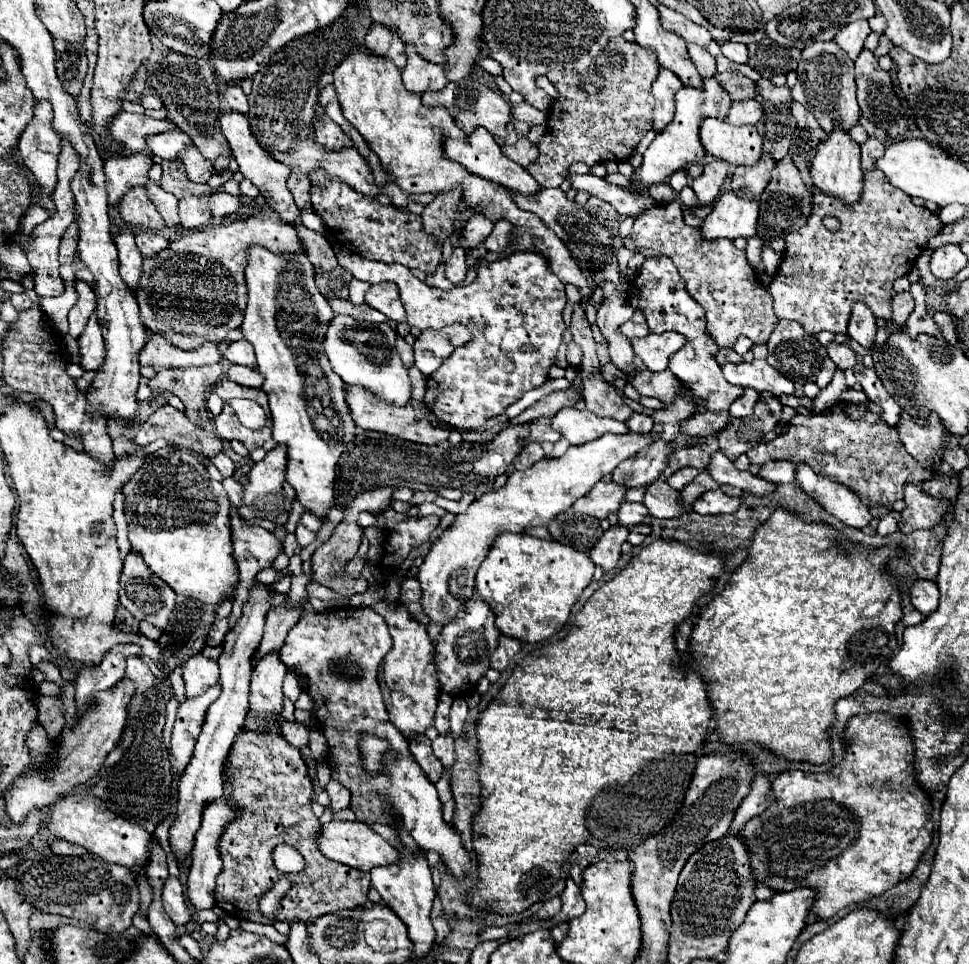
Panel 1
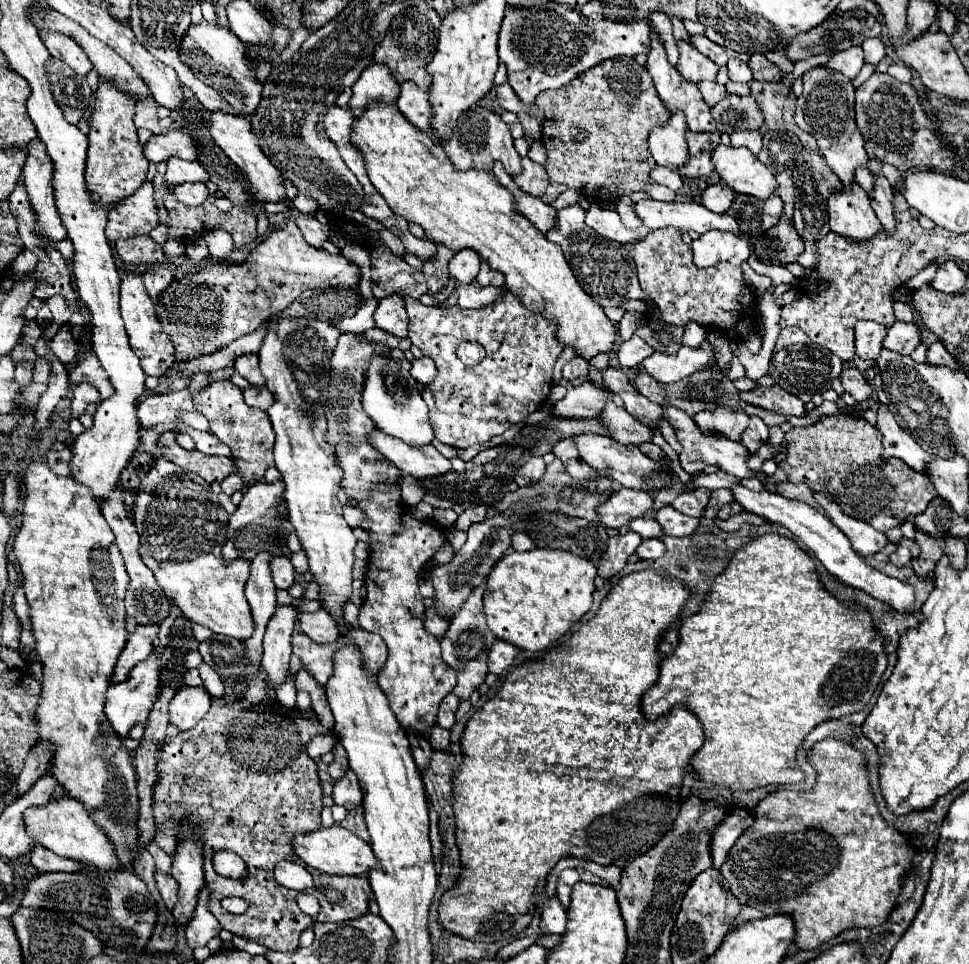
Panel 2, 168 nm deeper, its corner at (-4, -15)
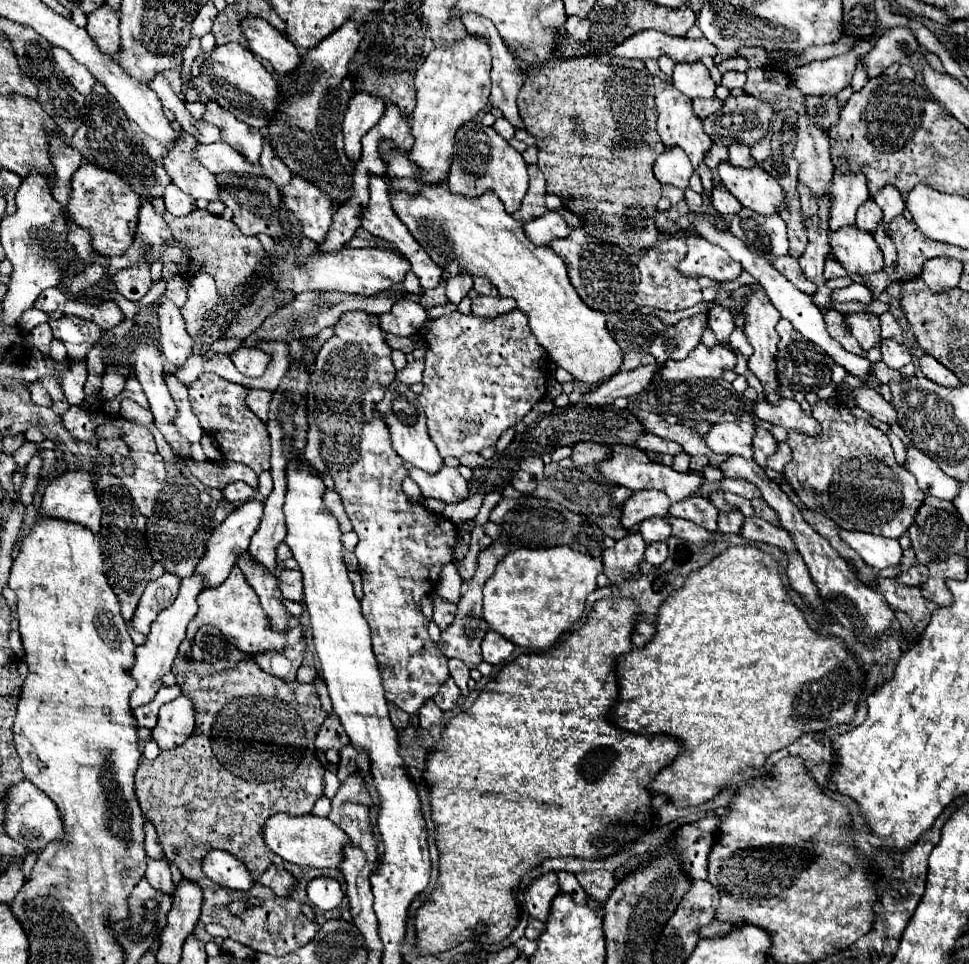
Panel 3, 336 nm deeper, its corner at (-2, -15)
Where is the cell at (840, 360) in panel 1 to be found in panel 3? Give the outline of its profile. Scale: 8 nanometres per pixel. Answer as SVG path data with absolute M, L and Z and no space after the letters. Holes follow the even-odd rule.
M864 385L862 389L856 389L856 403L858 403L860 409L868 411L878 421L884 421L888 425L892 425L892 423L898 421L896 409L880 393L876 393L868 385Z

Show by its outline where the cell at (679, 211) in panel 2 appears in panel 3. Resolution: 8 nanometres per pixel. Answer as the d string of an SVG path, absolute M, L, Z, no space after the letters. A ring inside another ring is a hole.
M698 215L696 223L694 223L694 229L696 229L704 239L708 239L710 243L716 243L716 245L724 247L724 249L728 251L728 255L730 255L734 261L738 261L738 263L744 267L744 271L748 271L748 273L756 279L756 283L766 291L768 299L770 299L772 305L782 313L782 317L788 319L788 321L794 325L794 329L796 329L798 333L802 333L808 341L820 345L820 347L834 359L834 363L842 365L850 375L856 375L856 377L860 377L860 379L866 379L866 377L872 373L872 363L870 363L864 355L848 353L840 343L836 343L836 341L828 335L826 323L824 323L824 317L822 317L822 311L812 303L812 297L810 297L810 295L804 295L802 291L798 291L798 289L796 289L788 279L784 279L762 255L758 255L756 251L748 249L748 247L746 247L740 239L736 239L730 231L720 231L720 229L712 223L712 219L710 219L708 215Z

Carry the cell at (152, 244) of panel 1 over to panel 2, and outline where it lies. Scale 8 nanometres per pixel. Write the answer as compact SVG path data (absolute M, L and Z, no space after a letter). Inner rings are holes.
M154 265L154 267L150 267L148 271L142 273L144 285L146 285L146 289L148 289L148 293L150 293L150 297L152 297L154 303L158 301L158 295L170 285L172 275L174 275L172 269L168 269L164 265Z

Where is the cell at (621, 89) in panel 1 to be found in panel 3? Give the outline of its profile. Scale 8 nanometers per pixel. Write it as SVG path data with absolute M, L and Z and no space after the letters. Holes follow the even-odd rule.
M580 55L580 57L572 57L572 59L546 61L538 69L534 67L528 71L528 77L526 77L526 81L518 93L518 109L520 109L520 117L526 125L526 131L536 139L536 147L538 147L538 163L536 165L540 167L540 171L546 177L546 191L558 195L562 199L564 207L582 219L584 231L592 237L598 237L600 241L606 241L606 243L620 247L626 255L636 255L636 253L644 251L646 247L656 247L660 233L654 225L654 213L656 213L656 203L660 201L660 187L662 185L654 179L652 163L656 161L656 155L664 151L664 145L660 143L660 137L656 133L658 115L656 115L656 105L654 105L654 87L652 87L652 75L646 69L644 61L634 61L634 59L614 57L614 55ZM596 221L602 221L606 225L604 233L592 231L592 225Z

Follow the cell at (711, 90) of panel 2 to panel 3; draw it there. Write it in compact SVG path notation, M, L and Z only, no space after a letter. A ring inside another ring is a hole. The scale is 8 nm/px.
M714 97L714 99L694 99L692 105L694 105L692 111L694 111L694 115L696 115L698 119L706 119L708 115L720 111L720 107L722 107L722 103L720 103L716 97Z

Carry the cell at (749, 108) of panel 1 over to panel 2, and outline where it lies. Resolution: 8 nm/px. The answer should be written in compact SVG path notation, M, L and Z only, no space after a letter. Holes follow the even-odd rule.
M736 131L734 135L730 135L730 139L732 139L732 147L748 147L754 155L758 155L762 149L760 131Z

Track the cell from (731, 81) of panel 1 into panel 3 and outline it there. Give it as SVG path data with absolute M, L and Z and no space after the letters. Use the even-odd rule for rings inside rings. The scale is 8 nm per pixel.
M752 95L728 97L718 113L710 115L708 119L704 119L704 131L708 133L708 137L716 145L730 147L732 143L744 143L746 147L752 147L752 145L756 145L758 141L762 141L766 137L768 125L770 125L770 119L772 117L774 117L772 107L768 103L752 97Z

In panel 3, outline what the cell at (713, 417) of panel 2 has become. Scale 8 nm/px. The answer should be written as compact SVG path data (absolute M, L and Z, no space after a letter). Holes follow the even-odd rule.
M718 423L712 425L710 433L704 437L708 447L720 455L740 455L752 459L752 437L756 425L752 423Z

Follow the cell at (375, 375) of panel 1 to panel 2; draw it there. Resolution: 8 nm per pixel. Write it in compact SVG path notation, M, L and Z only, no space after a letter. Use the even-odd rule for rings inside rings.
M382 353L372 355L372 359L368 363L366 385L362 387L362 407L364 407L366 415L384 433L394 435L410 445L420 447L420 445L426 445L434 439L432 427L428 423L428 407L418 391L418 383L390 355L382 355Z

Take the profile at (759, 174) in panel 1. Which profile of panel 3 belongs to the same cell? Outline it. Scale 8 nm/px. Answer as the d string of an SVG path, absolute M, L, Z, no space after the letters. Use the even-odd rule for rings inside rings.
M742 209L740 213L732 215L730 219L730 231L748 243L754 251L760 251L760 255L788 255L788 235L786 235L786 223L780 215L758 215L750 209Z

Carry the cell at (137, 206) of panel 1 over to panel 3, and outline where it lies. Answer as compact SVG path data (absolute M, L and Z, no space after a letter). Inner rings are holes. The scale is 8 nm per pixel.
M138 263L134 267L122 269L122 271L116 273L114 283L116 283L116 291L120 295L124 295L130 301L140 301L148 293L148 289L152 287L150 265Z

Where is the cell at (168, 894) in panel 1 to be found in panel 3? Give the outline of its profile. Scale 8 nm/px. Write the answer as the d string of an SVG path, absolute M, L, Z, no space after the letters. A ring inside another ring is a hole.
M146 857L146 879L152 887L172 895L174 893L174 885L170 879L170 865L166 859L150 859Z

